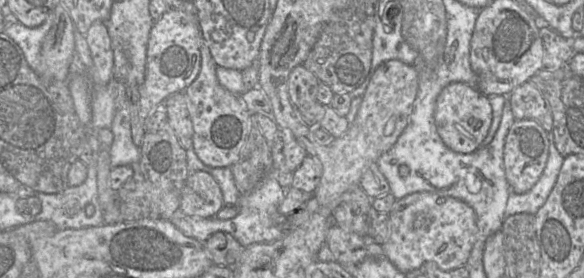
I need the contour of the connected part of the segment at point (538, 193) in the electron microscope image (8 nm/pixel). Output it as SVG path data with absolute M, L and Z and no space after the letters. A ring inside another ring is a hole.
M550 133L549 140L549 156L541 177L532 189L526 193L518 194L513 191L509 192L505 217L516 213L534 215L545 204L552 192L563 164L564 156L557 150L553 136Z

